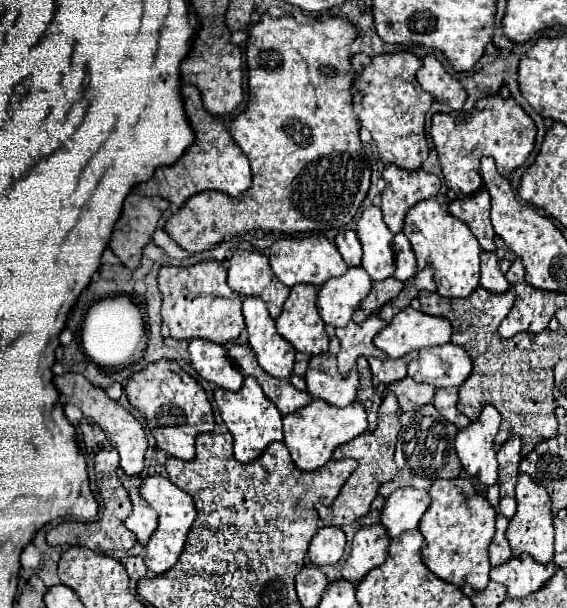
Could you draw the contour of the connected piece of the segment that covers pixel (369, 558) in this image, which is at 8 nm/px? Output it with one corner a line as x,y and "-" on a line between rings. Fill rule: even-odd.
382,525
362,527
354,535
354,543
348,559
342,565
342,577
352,585
358,585
368,571
382,565
388,557
388,533

